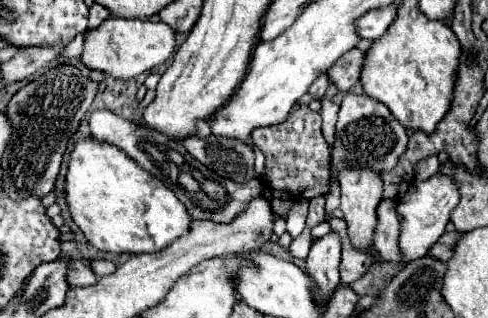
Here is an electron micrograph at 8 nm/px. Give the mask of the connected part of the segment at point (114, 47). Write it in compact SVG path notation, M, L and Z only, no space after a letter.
M111 16L101 26L89 30L81 62L87 68L101 70L115 78L127 80L167 62L173 56L173 52L175 52L175 32L165 22Z

